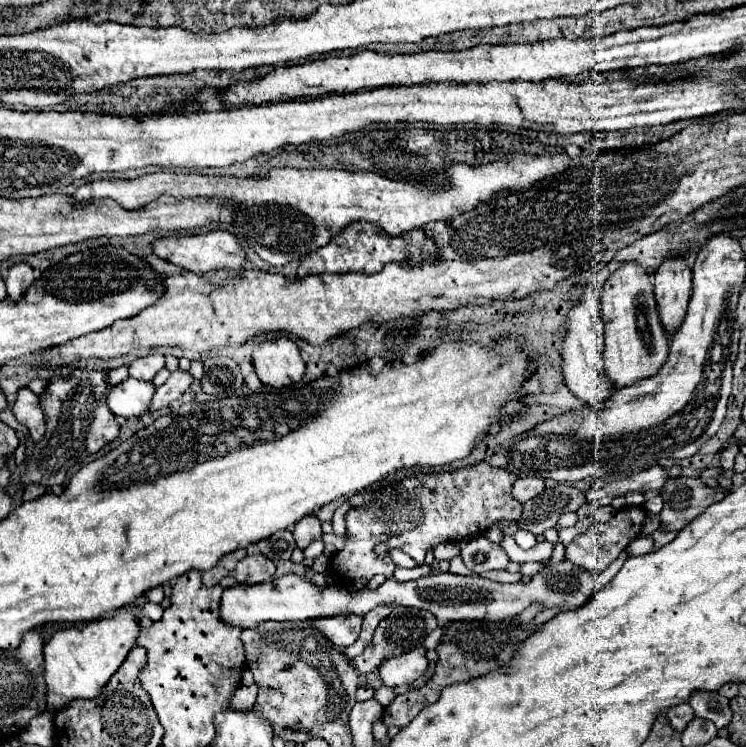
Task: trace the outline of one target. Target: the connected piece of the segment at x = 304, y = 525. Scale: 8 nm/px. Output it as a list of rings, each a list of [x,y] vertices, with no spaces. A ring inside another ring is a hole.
[[[307,515],[307,517],[303,517],[301,521],[295,523],[293,535],[295,535],[297,547],[305,549],[311,541],[321,539],[321,535],[323,535],[323,531],[321,531],[321,521],[319,521],[315,515]]]

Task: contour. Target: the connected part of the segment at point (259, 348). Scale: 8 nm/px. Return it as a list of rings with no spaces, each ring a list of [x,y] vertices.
[[[273,337],[255,345],[253,367],[259,379],[269,387],[287,387],[301,381],[305,363],[291,337]]]

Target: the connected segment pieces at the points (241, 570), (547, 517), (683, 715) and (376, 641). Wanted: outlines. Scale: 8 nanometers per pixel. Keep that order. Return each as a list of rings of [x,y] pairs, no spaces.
[[[261,553],[245,555],[235,567],[235,579],[243,585],[255,585],[269,581],[275,573],[275,565]]]
[[[555,485],[553,489],[545,489],[533,501],[529,499],[523,503],[523,513],[517,525],[519,529],[527,529],[539,537],[545,529],[555,527],[563,513],[577,511],[585,501],[585,491],[571,485]]]
[[[681,703],[681,705],[675,705],[675,707],[669,707],[667,711],[667,717],[669,717],[669,725],[675,729],[675,731],[683,731],[685,725],[691,721],[693,717],[693,709],[689,707],[689,703]]]
[[[395,607],[395,609],[379,623],[379,627],[375,629],[375,635],[373,635],[371,643],[367,645],[367,649],[363,651],[363,655],[349,659],[349,657],[343,653],[343,647],[333,645],[329,639],[327,639],[327,643],[329,643],[333,649],[337,649],[339,655],[341,655],[343,659],[347,659],[355,669],[359,669],[361,673],[371,673],[371,671],[377,671],[377,669],[379,669],[379,665],[381,665],[383,659],[387,659],[387,657],[391,657],[391,655],[399,655],[399,653],[403,653],[403,651],[411,651],[411,649],[415,649],[415,647],[421,647],[423,641],[425,641],[425,637],[427,637],[429,633],[433,633],[435,627],[437,627],[437,617],[435,617],[433,613],[427,613],[427,611],[415,609],[415,607]]]

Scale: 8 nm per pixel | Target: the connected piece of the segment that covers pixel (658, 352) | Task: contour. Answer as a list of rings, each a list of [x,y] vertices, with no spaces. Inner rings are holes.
[[[621,261],[603,285],[603,321],[605,321],[605,369],[617,389],[631,387],[657,375],[667,361],[669,337],[659,321],[653,279],[637,261]]]

